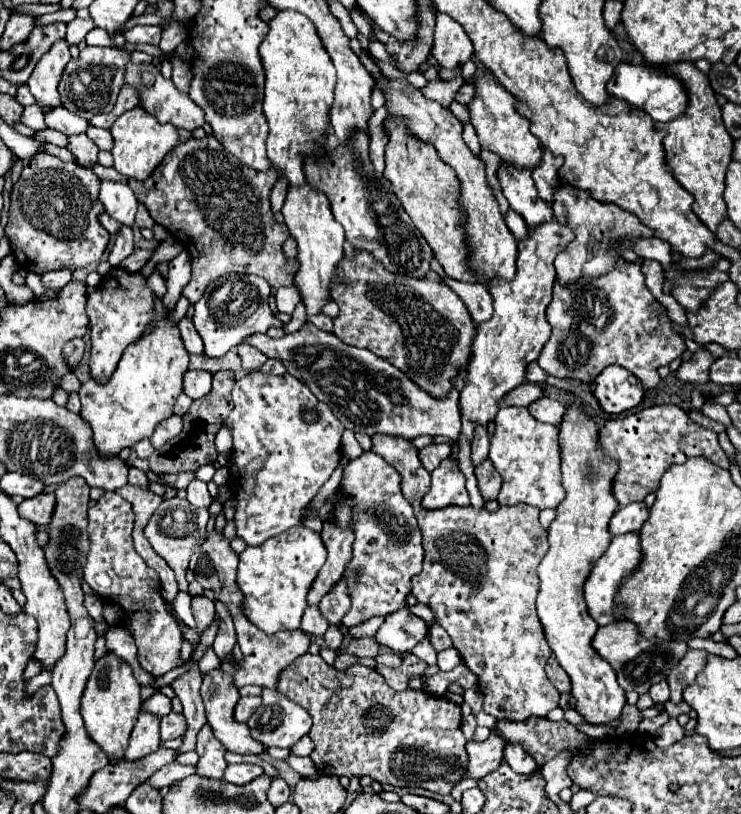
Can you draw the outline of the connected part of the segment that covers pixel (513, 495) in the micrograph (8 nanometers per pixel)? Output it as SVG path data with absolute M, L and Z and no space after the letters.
M506 406L500 408L496 420L496 434L490 442L490 460L494 464L494 468L498 470L498 474L502 476L504 484L502 490L498 494L498 502L502 506L514 506L514 504L530 504L536 506L538 510L546 510L546 508L556 508L562 500L564 500L564 488L562 488L562 474L560 474L560 450L558 450L558 426L552 424L542 424L538 420L534 420L534 416L530 416L528 408L520 408L520 406Z

